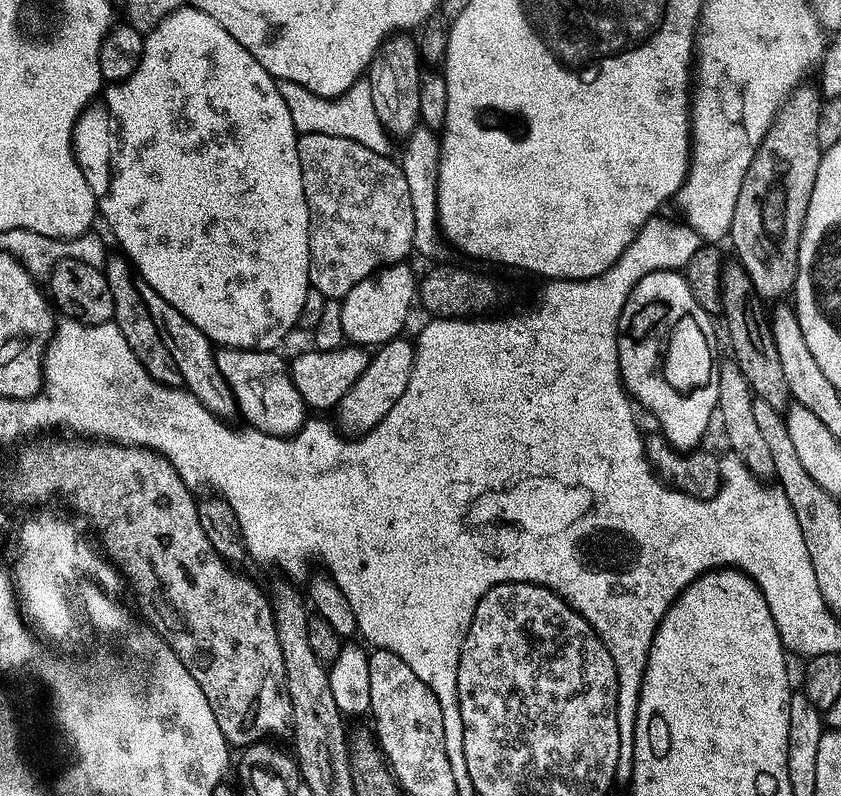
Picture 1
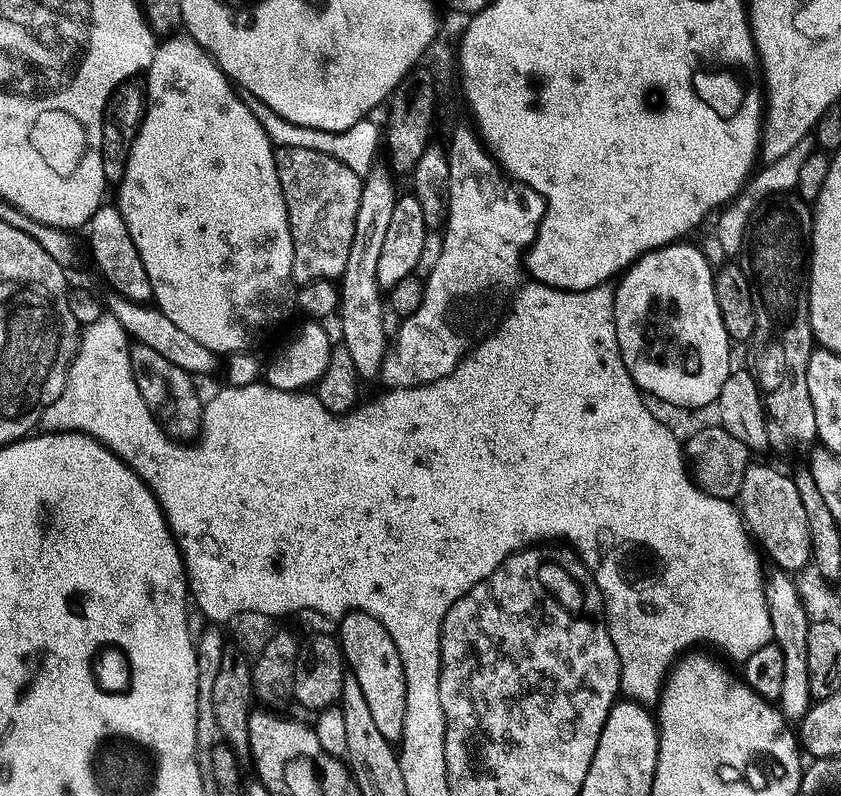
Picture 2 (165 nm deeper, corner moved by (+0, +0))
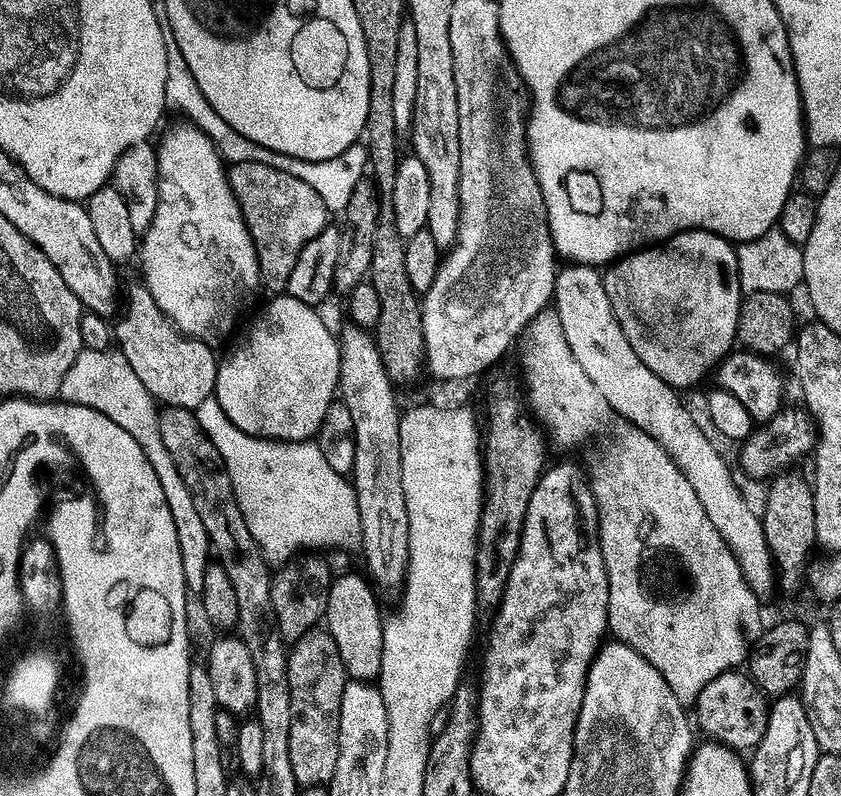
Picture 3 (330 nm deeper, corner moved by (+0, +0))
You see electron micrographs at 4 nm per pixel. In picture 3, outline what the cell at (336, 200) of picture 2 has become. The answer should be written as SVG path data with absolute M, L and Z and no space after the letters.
M249 160L231 165L228 182L244 211L244 221L247 222L252 241L256 244L263 287L267 291L269 288L272 294L283 293L307 244L314 242L330 227L330 213L326 202L322 202L319 194L310 190L306 182L282 170L274 170L274 166Z

